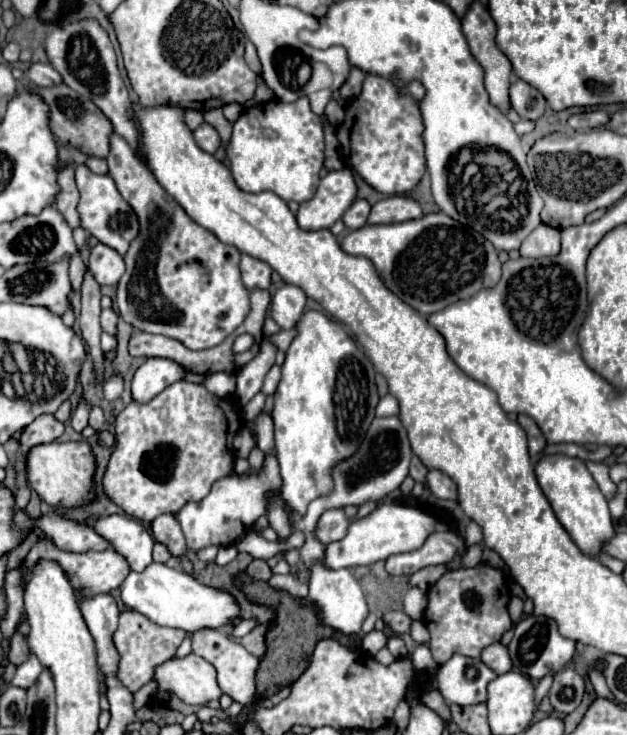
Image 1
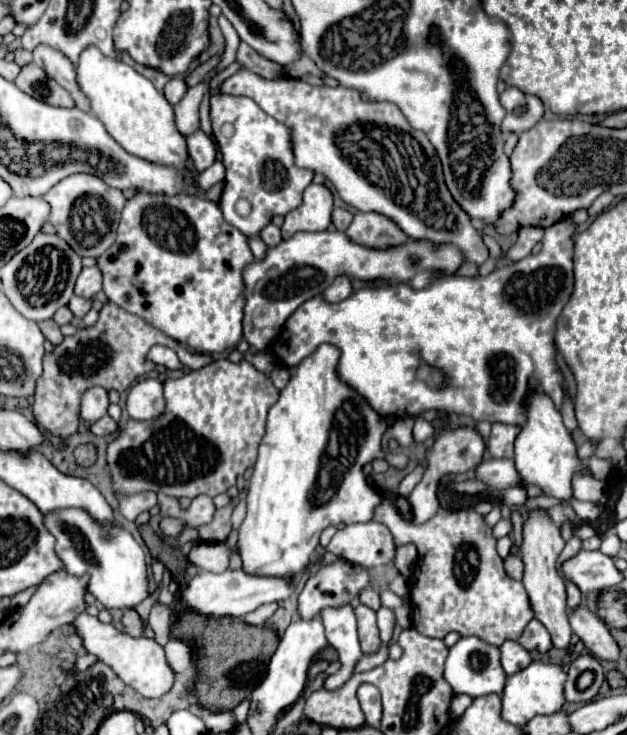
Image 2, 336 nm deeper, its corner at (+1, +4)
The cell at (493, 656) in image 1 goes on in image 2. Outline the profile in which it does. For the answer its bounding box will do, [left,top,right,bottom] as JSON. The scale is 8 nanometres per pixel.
[501,640,533,674]

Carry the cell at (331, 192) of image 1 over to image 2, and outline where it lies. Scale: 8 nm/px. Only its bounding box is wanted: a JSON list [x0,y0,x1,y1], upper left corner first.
[281,184,333,238]

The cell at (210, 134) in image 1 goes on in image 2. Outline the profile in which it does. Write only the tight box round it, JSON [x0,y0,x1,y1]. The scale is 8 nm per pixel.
[187,130,215,172]

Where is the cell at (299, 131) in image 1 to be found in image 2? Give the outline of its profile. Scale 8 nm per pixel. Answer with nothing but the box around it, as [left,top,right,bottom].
[209,92,313,236]

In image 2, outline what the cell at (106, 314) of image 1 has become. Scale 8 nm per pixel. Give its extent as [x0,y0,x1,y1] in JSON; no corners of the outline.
[67,296,91,320]

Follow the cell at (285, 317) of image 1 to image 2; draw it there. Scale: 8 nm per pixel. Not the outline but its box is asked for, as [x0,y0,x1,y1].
[259,224,281,246]

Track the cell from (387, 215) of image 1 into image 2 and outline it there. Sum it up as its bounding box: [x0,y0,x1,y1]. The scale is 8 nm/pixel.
[345,212,409,250]

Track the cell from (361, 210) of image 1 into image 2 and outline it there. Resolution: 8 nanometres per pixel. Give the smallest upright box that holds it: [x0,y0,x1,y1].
[331,208,353,232]

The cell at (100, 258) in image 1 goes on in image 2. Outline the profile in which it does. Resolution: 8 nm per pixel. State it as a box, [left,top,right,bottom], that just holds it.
[75,266,101,298]

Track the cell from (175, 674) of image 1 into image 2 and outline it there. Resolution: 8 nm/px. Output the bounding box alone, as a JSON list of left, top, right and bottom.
[71,614,175,698]

